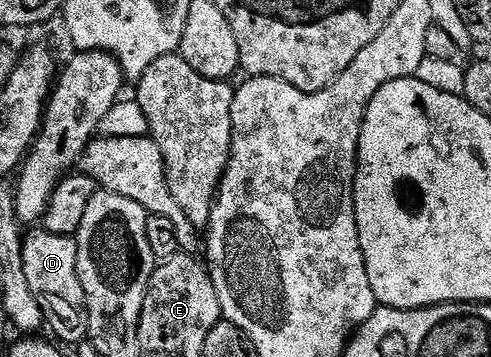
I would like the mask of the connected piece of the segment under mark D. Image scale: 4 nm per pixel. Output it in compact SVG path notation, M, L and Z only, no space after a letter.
M44 229L37 230L33 236L25 239L23 265L27 273L27 285L31 285L33 292L42 300L58 299L61 302L57 311L65 315L65 323L71 330L88 328L89 306L85 303L83 285L77 272L79 252L76 238L68 235L53 235Z

